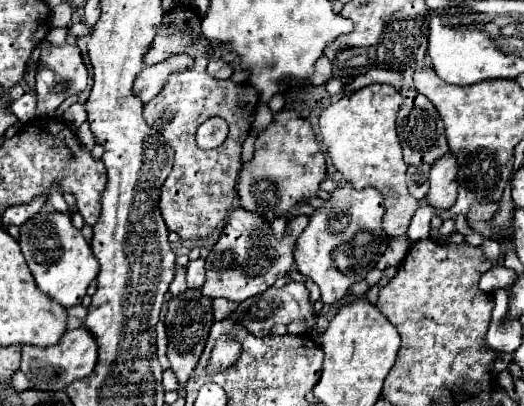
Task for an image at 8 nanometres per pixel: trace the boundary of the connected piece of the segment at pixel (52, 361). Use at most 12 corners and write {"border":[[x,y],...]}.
{"border":[[86,328],[56,346],[22,346],[20,370],[38,390],[64,390],[98,358]]}

